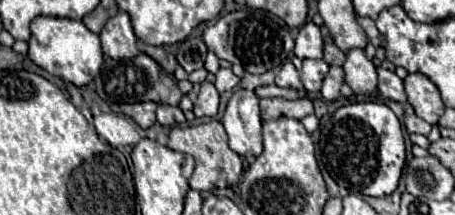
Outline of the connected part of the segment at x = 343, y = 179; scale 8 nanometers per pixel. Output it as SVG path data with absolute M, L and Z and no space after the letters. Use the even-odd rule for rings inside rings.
M351 103L337 109L321 127L321 159L339 187L353 193L385 197L397 189L405 165L405 141L399 119L381 103Z

